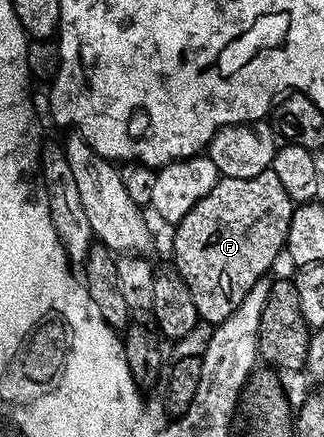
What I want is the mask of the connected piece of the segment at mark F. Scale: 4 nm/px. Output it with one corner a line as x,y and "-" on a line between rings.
268,168
252,178
220,176
212,190
174,226
174,268
189,287
189,295
193,296
194,307
204,324
216,325
227,320
251,288
268,276
279,252
287,245
292,212
293,202
285,195
285,187
281,187
277,175

